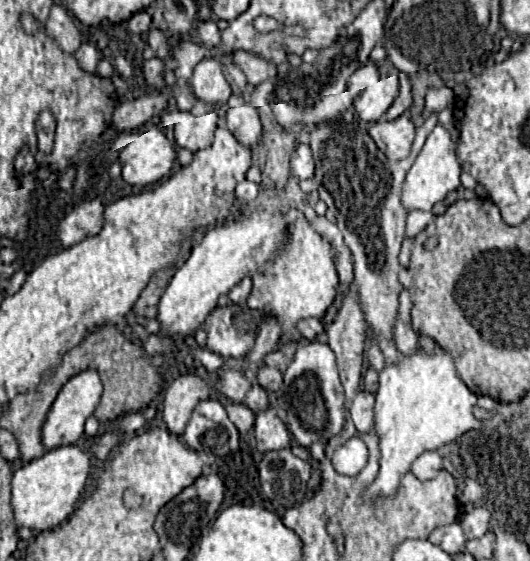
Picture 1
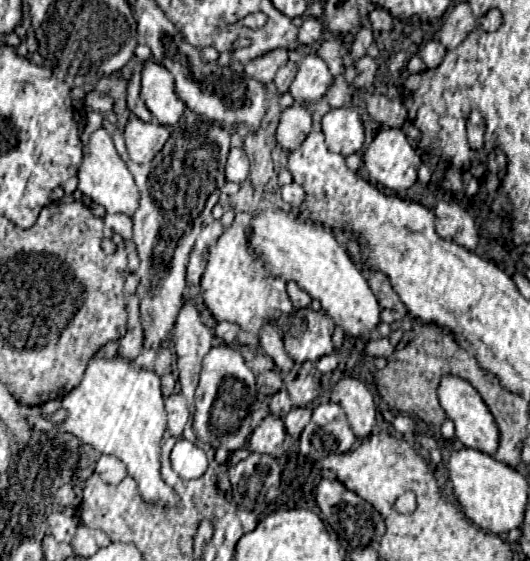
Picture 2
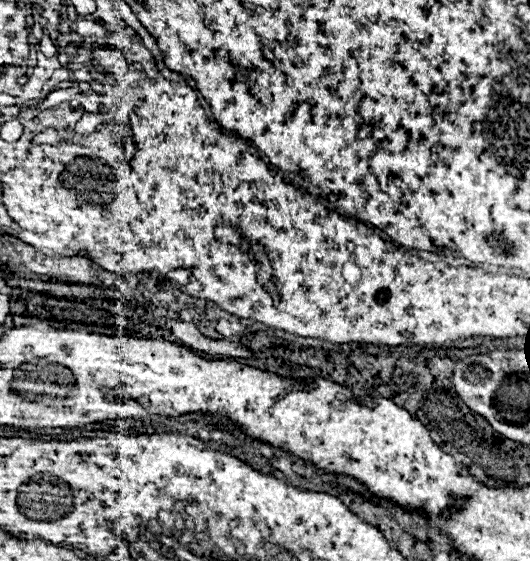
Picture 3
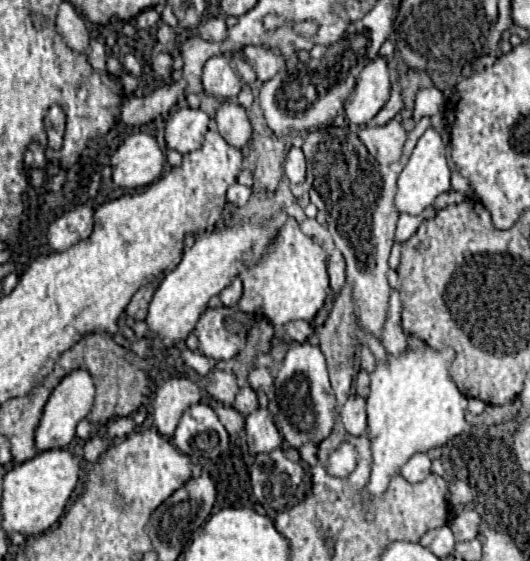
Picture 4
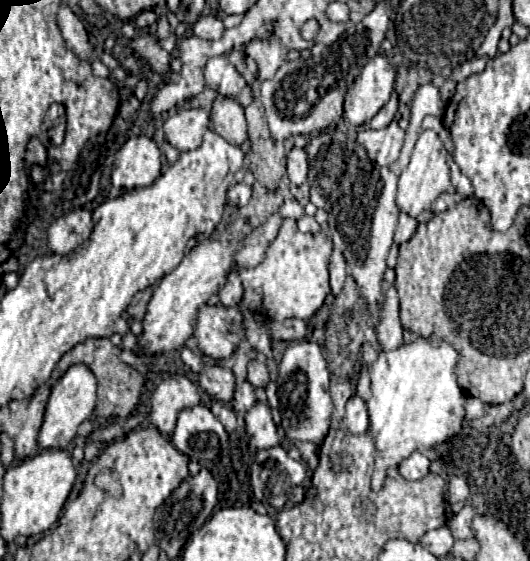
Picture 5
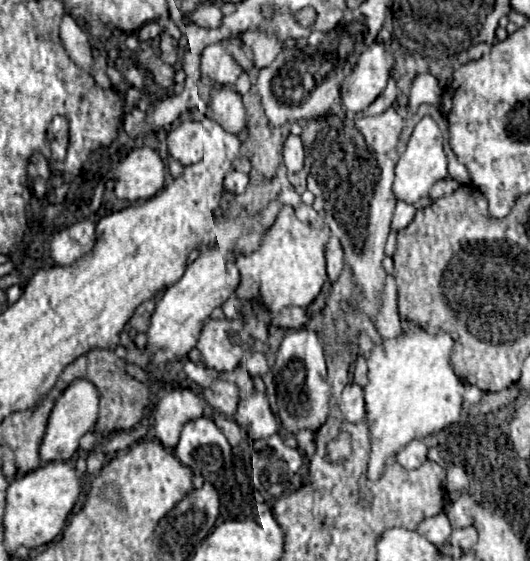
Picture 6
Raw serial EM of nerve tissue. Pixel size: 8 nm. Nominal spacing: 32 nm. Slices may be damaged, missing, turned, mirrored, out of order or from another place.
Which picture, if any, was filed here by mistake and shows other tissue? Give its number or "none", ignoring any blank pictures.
3

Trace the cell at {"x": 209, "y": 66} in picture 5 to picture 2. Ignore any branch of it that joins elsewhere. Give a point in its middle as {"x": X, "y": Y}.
{"x": 313, "y": 79}

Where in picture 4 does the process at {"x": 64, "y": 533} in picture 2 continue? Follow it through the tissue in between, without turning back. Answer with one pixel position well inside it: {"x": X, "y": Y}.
{"x": 467, "y": 526}

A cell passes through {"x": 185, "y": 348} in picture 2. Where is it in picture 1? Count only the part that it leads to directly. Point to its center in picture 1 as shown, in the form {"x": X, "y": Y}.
{"x": 346, "y": 337}

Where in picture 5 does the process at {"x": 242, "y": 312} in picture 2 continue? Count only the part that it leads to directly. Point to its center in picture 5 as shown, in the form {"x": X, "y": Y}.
{"x": 292, "y": 282}

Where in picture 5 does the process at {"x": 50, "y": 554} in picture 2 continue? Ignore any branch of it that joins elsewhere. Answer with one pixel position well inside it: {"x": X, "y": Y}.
{"x": 467, "y": 550}

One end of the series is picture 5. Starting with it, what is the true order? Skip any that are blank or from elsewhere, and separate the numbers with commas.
5, 6, 4, 1, 2

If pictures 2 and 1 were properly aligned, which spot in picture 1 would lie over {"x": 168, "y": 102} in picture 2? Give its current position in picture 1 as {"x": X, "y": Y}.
{"x": 370, "y": 99}

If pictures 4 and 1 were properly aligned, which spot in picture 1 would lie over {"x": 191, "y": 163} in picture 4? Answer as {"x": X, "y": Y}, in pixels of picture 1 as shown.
{"x": 200, "y": 160}

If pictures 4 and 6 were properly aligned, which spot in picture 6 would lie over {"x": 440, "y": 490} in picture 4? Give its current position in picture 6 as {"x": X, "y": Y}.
{"x": 437, "y": 477}

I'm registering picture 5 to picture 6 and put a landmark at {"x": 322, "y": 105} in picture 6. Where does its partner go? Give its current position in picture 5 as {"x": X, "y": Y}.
{"x": 325, "y": 118}

